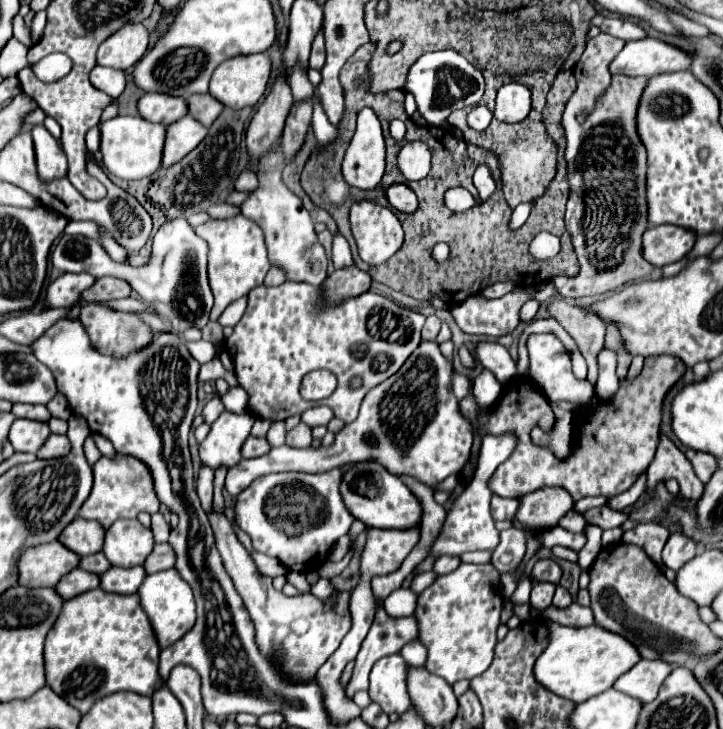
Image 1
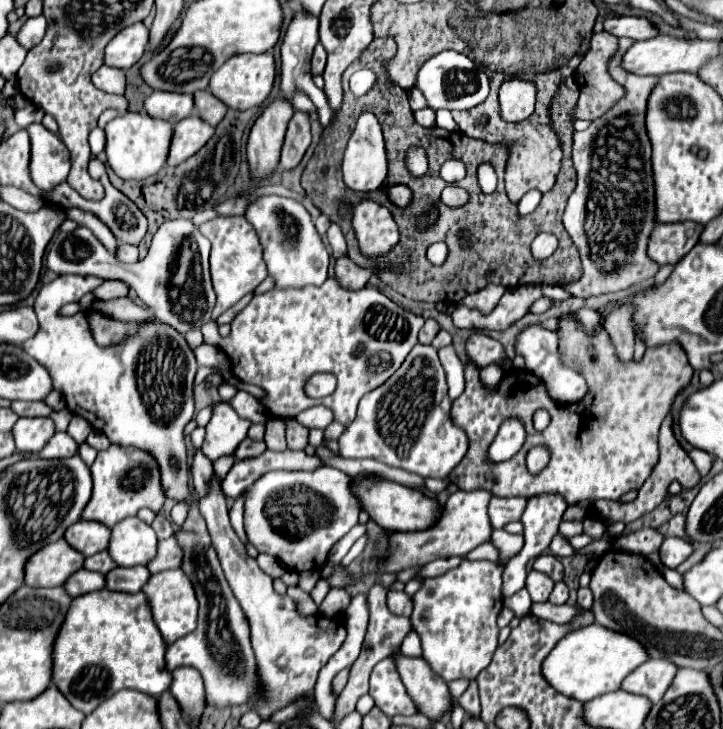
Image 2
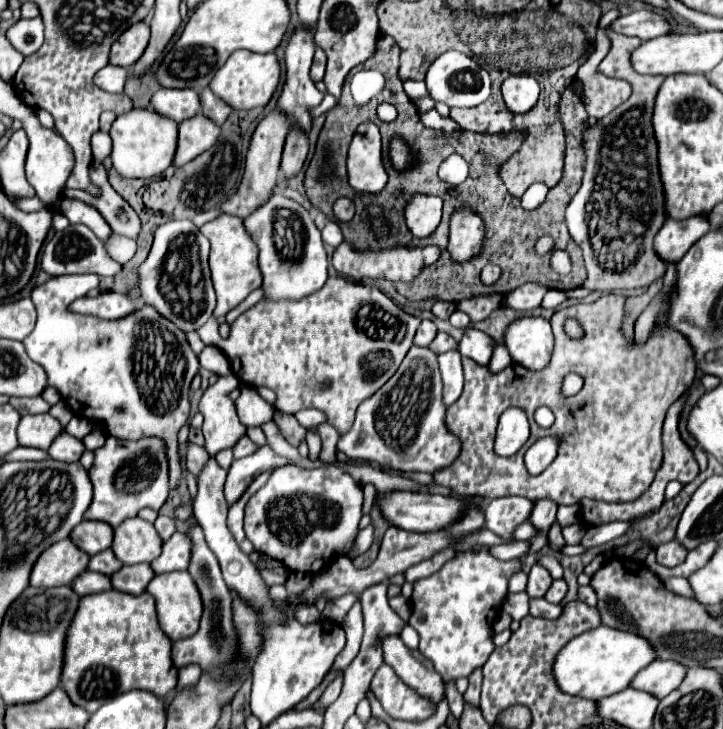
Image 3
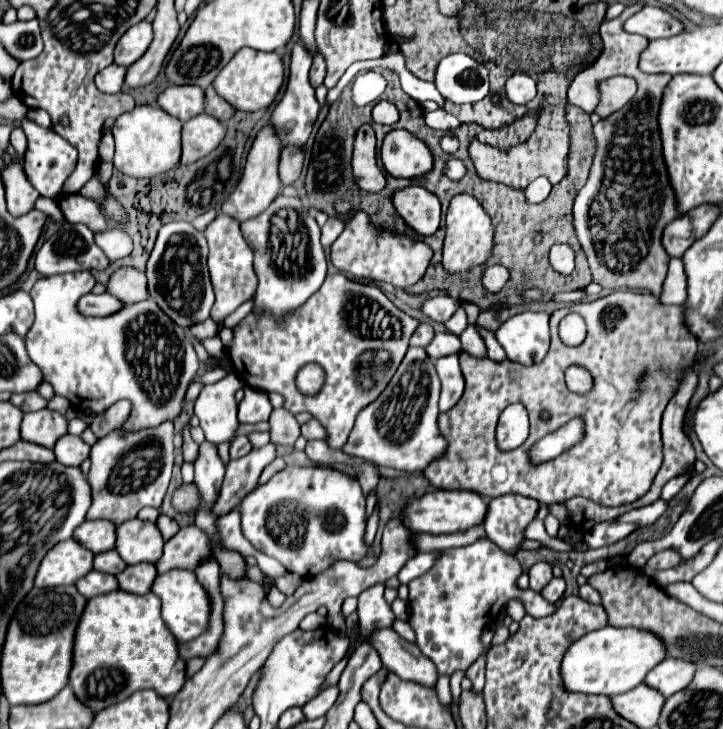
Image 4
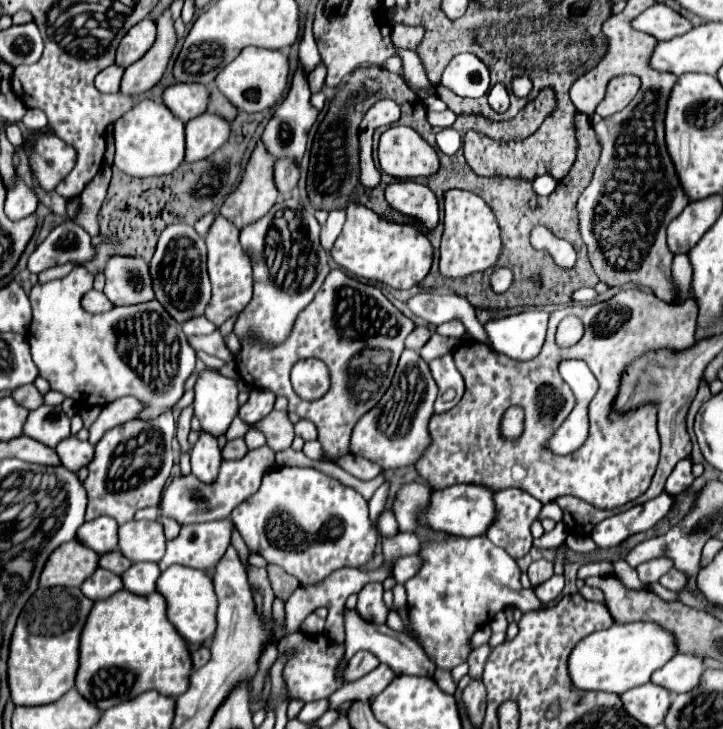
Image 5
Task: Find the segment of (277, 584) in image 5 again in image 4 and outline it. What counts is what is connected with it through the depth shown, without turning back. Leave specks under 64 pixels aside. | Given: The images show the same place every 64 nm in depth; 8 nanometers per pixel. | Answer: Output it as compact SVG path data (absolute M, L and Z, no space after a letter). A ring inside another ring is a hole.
M284 574L284 576L276 576L274 578L274 586L282 592L282 594L286 594L286 596L290 596L298 586L302 584L302 580L300 580L300 576L296 576L296 574Z

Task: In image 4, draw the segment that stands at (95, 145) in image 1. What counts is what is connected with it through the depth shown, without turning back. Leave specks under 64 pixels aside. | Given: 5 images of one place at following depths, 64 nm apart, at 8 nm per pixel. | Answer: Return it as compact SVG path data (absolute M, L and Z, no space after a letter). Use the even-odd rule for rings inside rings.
M106 130L100 140L100 160L112 162L112 158L114 158L114 138L112 138L112 132Z

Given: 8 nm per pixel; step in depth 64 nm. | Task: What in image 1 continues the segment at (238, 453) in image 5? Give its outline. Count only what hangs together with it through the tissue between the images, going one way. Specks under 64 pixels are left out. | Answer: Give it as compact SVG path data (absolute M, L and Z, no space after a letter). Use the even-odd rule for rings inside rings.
M250 436L244 442L242 458L258 458L258 456L264 456L268 450L270 450L270 446L268 446L266 438L254 438L254 436Z

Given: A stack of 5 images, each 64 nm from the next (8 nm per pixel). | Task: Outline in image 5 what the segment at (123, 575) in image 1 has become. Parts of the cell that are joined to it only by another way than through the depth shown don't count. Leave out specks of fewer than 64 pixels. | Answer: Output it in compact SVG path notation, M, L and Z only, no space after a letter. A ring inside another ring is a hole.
M136 562L122 576L124 588L140 596L156 592L158 578L160 578L160 568L156 562Z

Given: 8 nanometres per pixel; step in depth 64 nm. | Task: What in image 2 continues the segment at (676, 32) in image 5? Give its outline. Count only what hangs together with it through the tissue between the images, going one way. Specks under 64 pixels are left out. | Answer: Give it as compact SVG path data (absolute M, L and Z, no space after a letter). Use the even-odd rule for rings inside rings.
M608 16L604 30L614 36L628 36L632 40L648 40L660 34L660 30L644 16Z

